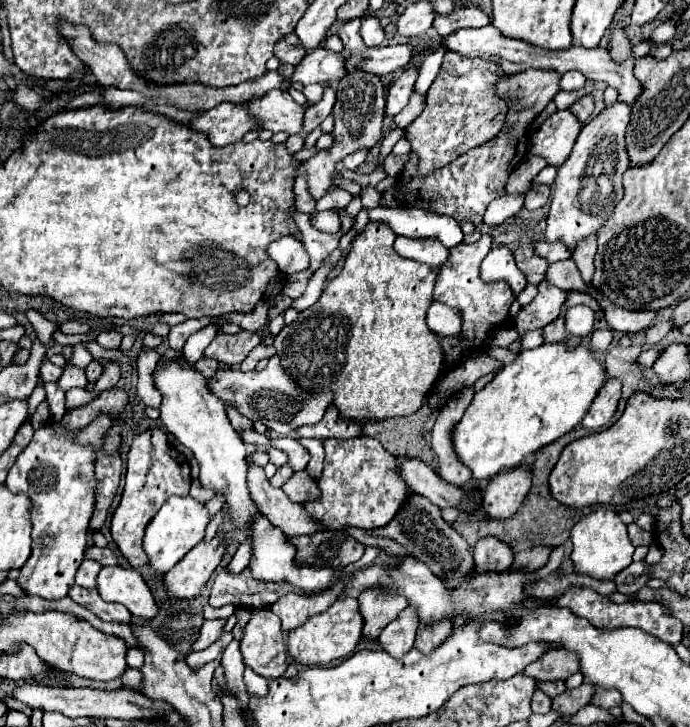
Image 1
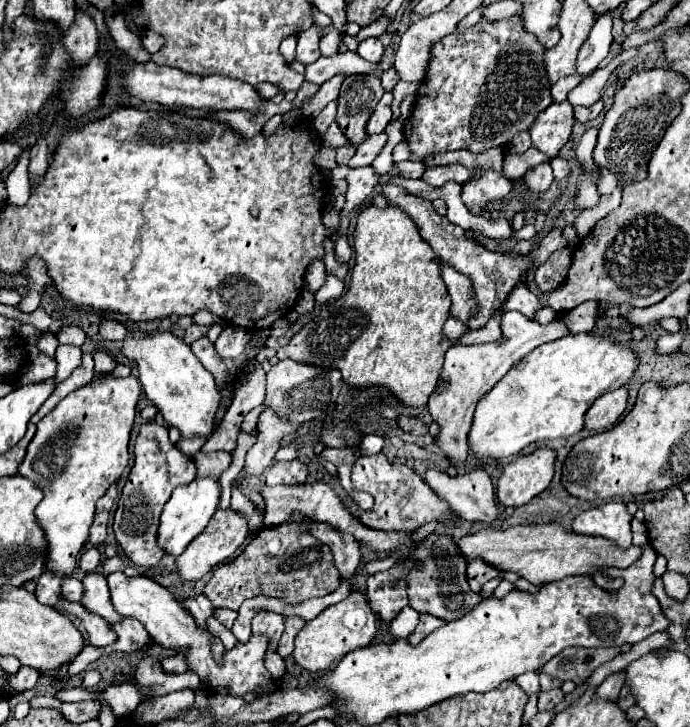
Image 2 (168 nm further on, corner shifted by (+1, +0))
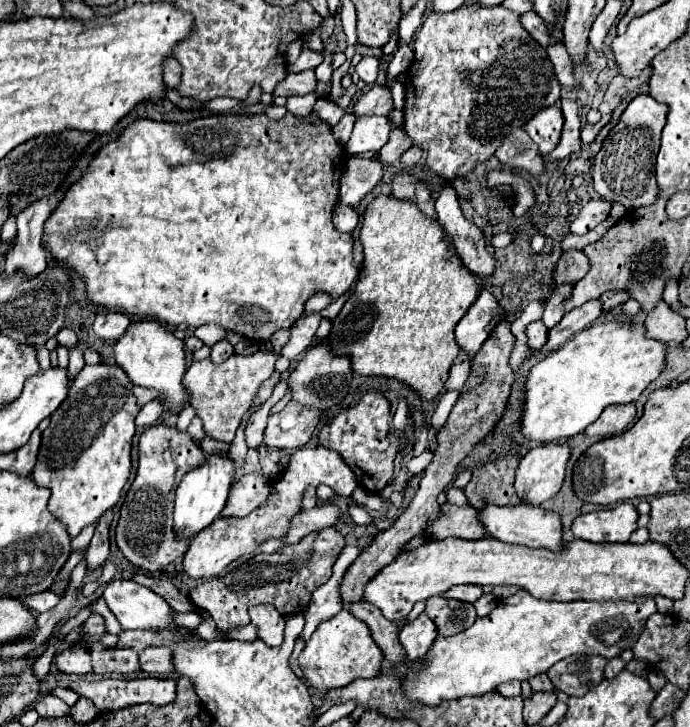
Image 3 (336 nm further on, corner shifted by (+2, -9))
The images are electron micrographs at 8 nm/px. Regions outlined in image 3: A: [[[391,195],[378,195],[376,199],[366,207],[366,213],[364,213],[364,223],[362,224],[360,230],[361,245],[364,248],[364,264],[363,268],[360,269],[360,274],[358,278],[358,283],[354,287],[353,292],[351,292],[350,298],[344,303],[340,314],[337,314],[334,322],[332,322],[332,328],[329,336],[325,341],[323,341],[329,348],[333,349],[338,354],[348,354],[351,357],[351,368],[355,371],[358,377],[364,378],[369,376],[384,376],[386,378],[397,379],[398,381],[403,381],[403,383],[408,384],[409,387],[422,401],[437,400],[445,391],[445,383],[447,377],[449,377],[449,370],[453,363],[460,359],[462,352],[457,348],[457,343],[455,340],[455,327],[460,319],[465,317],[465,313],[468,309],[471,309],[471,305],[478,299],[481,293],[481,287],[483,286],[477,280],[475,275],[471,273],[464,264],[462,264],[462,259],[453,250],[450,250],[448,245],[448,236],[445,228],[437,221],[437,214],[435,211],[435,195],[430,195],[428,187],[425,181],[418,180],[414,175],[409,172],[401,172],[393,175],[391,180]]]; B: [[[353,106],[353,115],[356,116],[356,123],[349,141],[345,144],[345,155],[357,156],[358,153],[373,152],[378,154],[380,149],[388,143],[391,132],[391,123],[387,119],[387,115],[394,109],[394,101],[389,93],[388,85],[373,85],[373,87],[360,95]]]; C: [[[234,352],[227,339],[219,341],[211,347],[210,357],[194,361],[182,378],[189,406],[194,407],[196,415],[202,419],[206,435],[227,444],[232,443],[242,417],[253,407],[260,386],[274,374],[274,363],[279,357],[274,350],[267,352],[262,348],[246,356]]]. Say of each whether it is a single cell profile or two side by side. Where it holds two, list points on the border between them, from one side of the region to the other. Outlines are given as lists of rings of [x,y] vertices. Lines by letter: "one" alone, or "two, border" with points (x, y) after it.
A: two, border (392, 196), (412, 200), (426, 215), (436, 219)
B: two, border (386, 116), (361, 115), (356, 117)
C: two, border (235, 354), (231, 354), (225, 360), (218, 363), (209, 358)

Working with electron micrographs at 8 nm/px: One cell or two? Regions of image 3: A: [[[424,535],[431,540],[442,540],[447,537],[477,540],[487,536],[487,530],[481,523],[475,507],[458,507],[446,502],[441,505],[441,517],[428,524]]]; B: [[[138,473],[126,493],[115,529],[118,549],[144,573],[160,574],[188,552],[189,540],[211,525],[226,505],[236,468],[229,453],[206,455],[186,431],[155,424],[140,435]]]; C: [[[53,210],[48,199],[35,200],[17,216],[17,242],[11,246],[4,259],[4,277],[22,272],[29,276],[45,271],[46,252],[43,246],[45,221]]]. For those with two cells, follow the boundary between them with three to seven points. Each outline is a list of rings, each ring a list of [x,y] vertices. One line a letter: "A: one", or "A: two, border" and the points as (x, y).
A: one
B: two, border (207, 455), (201, 463), (183, 476), (175, 488), (173, 529), (179, 536), (189, 539)
C: one

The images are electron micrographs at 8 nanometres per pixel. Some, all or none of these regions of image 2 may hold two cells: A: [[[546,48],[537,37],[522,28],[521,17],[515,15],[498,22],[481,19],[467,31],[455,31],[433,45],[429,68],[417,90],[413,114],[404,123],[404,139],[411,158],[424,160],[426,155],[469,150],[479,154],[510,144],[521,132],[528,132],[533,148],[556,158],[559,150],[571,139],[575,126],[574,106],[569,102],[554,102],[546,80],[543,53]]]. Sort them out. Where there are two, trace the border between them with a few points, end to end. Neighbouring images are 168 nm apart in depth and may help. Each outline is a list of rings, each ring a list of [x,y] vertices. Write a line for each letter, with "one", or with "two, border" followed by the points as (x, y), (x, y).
A: two, border (553, 102), (534, 119), (528, 132)

